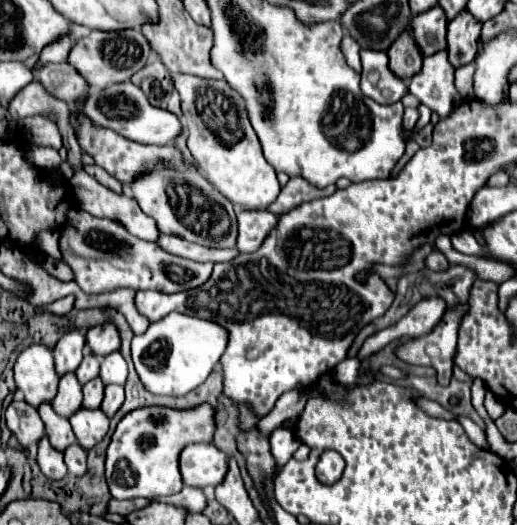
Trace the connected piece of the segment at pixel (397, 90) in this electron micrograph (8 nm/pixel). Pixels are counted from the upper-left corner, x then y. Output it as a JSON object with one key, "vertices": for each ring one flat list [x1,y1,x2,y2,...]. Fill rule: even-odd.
{"vertices":[[362,49,362,81,360,89,364,95,380,103,396,103,408,91,406,81,398,79,388,67,388,55,384,51]]}

